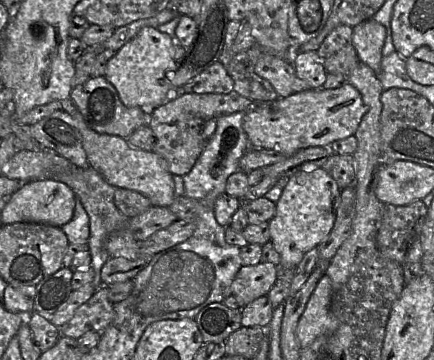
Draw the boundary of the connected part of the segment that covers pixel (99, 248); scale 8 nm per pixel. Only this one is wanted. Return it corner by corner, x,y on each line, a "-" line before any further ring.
74,165
70,170
47,179
55,179
62,182
74,192
75,207
73,217
60,229
66,235
69,244
88,243
91,256
90,268
94,271
92,284
95,287
103,286
100,277
101,269
110,258
105,249
105,243
112,233
127,228
129,222
129,219
121,214
114,204
114,191
116,187
109,185
94,169
90,167
80,168

